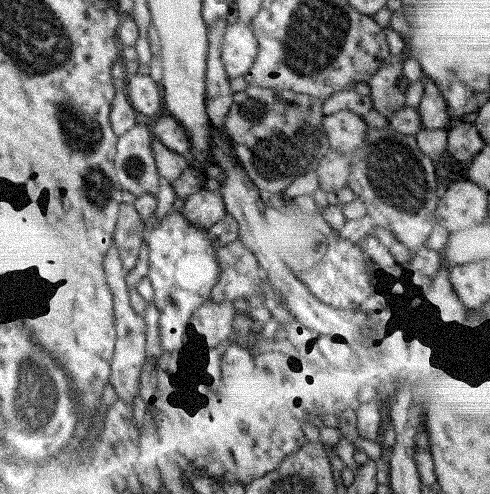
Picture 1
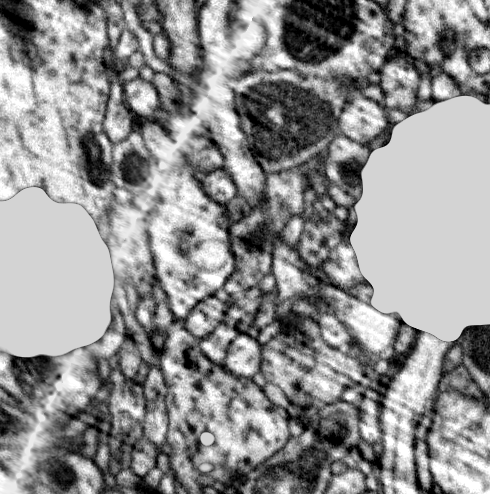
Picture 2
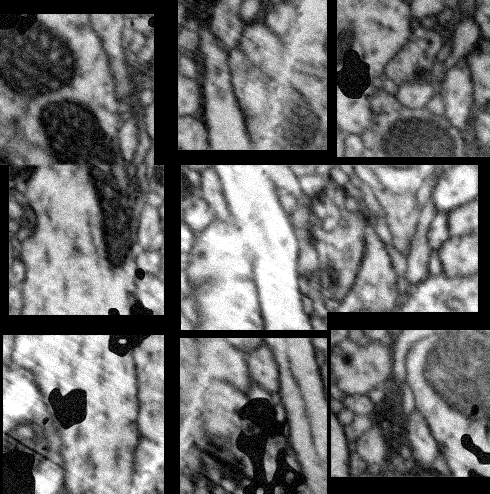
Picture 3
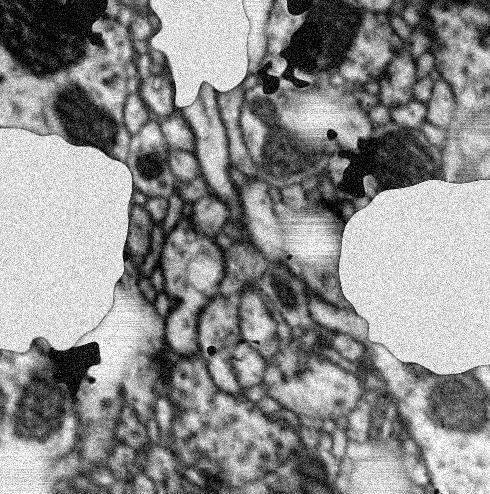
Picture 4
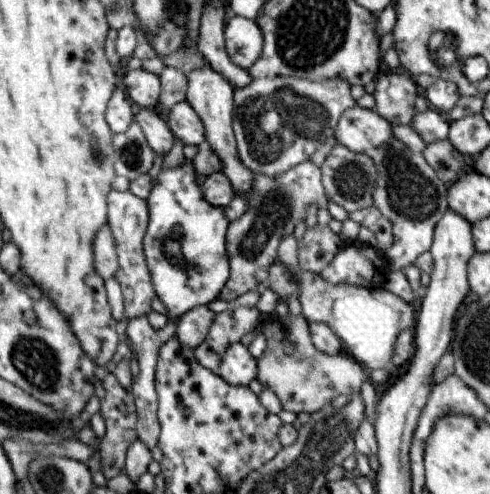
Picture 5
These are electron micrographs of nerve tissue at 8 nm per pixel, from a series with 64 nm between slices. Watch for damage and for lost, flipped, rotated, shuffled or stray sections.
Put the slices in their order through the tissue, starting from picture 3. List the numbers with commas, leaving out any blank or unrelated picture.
3, 4, 1, 2, 5

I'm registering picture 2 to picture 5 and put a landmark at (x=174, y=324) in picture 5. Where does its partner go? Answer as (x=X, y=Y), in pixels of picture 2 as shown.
(x=178, y=315)

